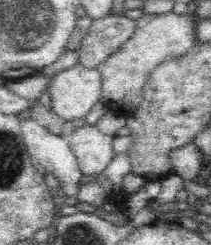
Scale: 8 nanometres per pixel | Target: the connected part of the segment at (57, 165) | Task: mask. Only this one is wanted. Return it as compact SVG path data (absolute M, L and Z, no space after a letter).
M30 118L22 120L20 128L32 160L46 168L48 174L56 176L68 196L76 196L80 192L82 172L78 170L78 162L70 152L70 142L60 138L60 134L52 134L48 128L40 126L40 122Z

